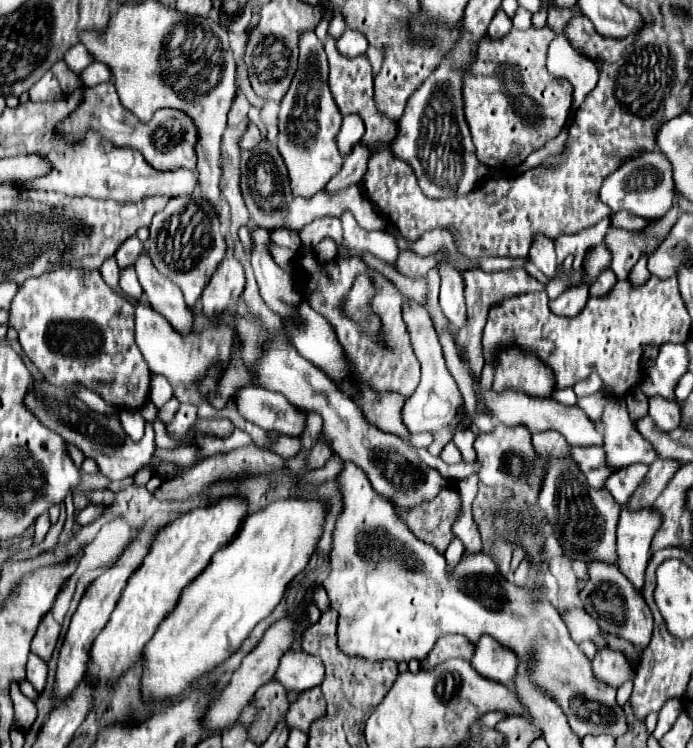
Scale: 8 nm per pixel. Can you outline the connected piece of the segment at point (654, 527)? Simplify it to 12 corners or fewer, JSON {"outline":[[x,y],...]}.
{"outline":[[622,506],[618,568],[644,584],[650,542],[662,516],[656,508]]}

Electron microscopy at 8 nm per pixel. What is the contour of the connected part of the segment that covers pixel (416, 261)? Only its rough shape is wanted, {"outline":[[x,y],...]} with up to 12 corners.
{"outline":[[400,250],[396,268],[412,280],[420,280],[436,266],[434,256],[418,256]]}

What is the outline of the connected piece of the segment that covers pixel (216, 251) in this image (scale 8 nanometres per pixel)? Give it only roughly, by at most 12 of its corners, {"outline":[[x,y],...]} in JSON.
{"outline":[[176,196],[150,224],[156,270],[190,308],[224,258],[218,216]]}

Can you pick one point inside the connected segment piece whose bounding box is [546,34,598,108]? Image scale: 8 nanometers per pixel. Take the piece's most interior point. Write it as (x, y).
(563, 61)

